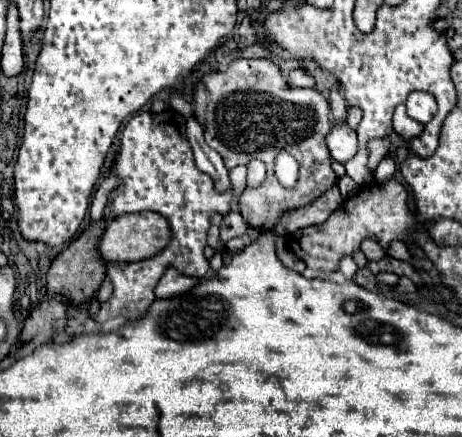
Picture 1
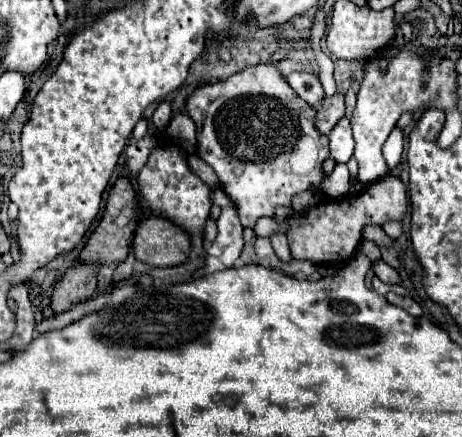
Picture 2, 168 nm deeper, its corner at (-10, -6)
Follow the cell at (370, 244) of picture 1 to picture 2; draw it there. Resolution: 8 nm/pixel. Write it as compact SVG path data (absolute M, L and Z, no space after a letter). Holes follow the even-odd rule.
M367 226L365 230L363 230L363 238L365 240L371 240L371 242L375 242L379 248L387 248L387 246L393 246L393 238L389 238L385 232L383 232L383 228L381 226Z

